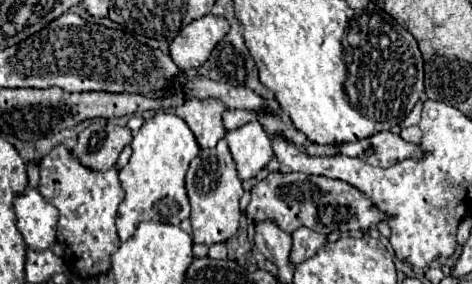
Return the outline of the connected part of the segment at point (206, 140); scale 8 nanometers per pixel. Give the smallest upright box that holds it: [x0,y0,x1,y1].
[176,100,226,150]

